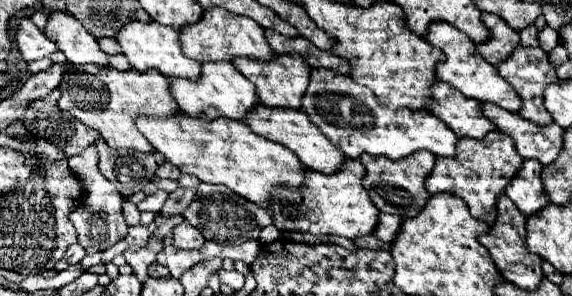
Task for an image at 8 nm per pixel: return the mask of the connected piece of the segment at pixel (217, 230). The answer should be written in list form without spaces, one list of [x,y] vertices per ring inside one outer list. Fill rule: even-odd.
[[[199,184],[195,200],[187,206],[183,212],[185,220],[195,226],[205,240],[217,242],[221,246],[239,246],[247,240],[257,240],[261,228],[273,224],[273,218],[267,210],[255,206],[253,202],[237,196],[225,186],[213,186],[213,184]]]

